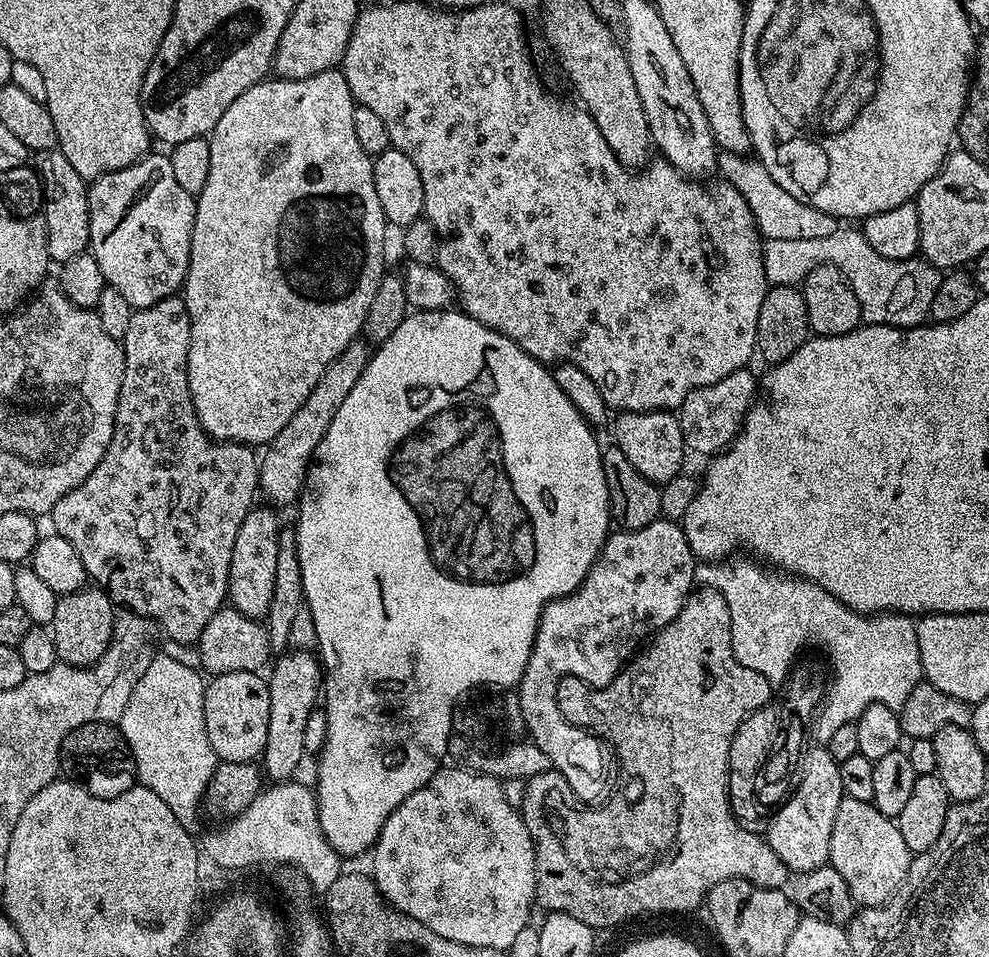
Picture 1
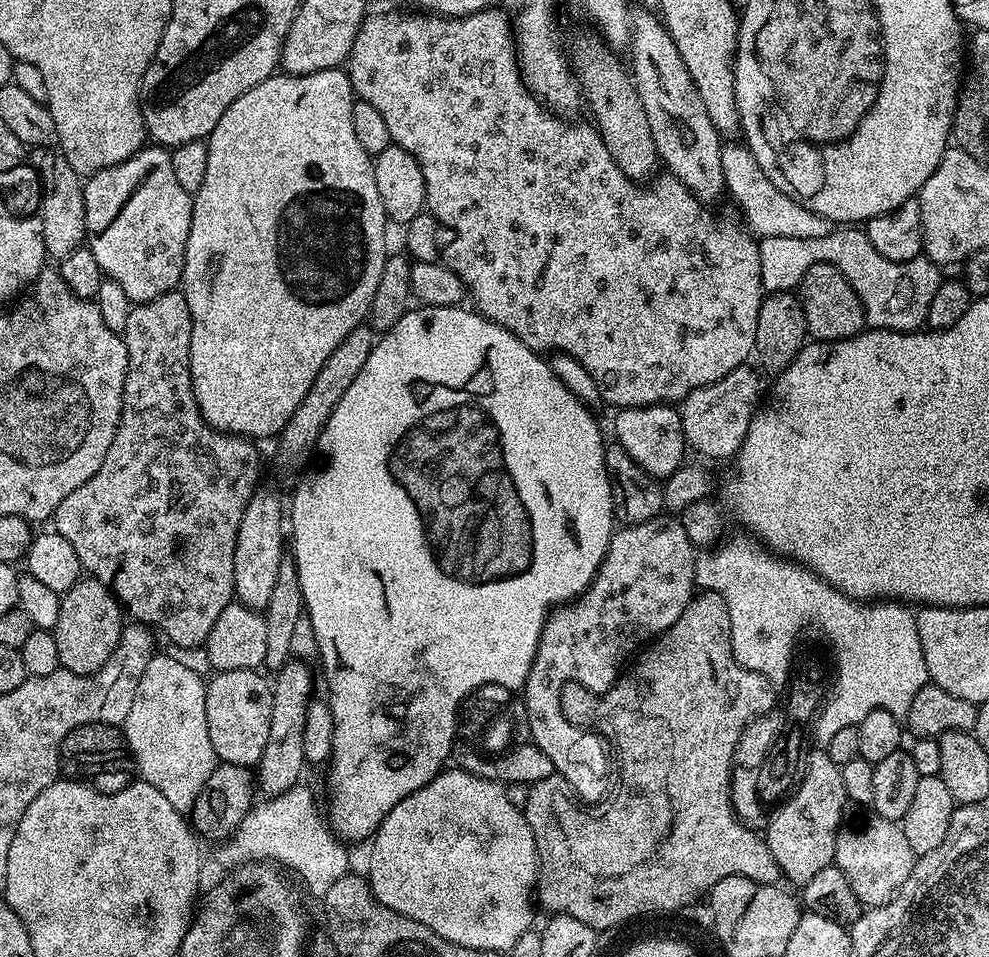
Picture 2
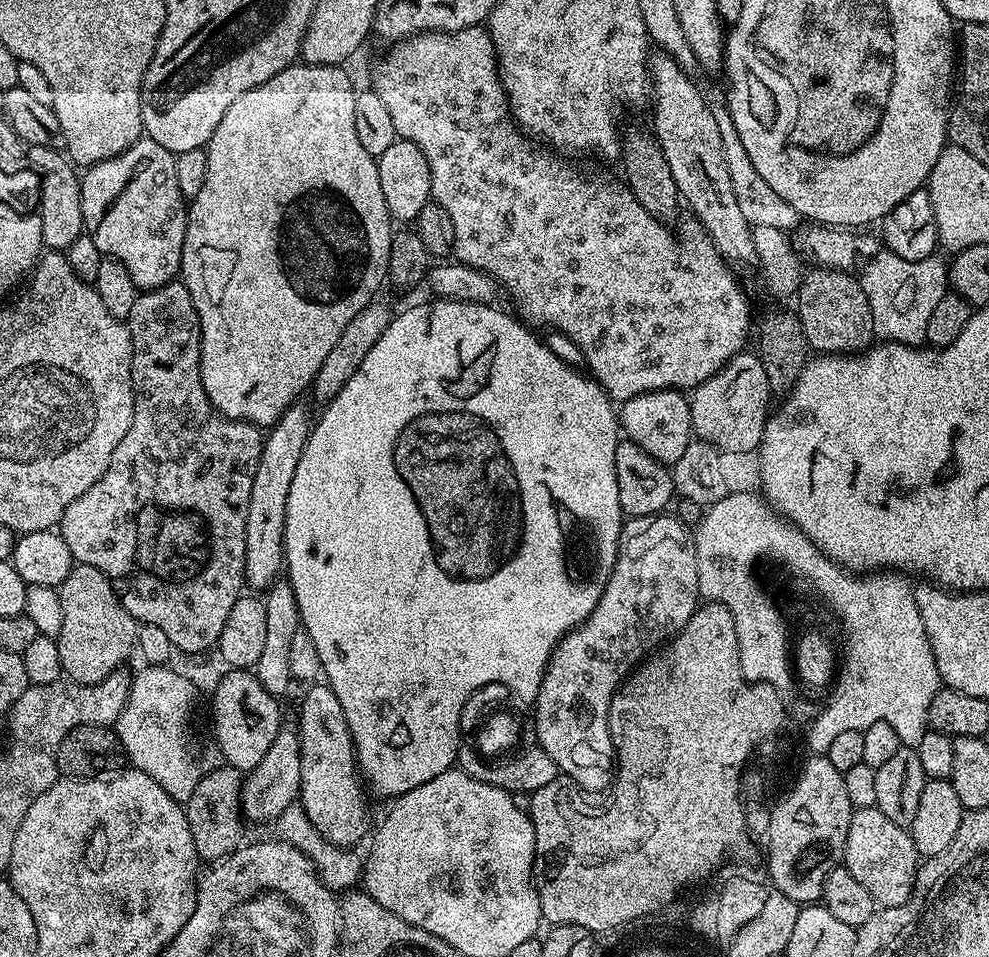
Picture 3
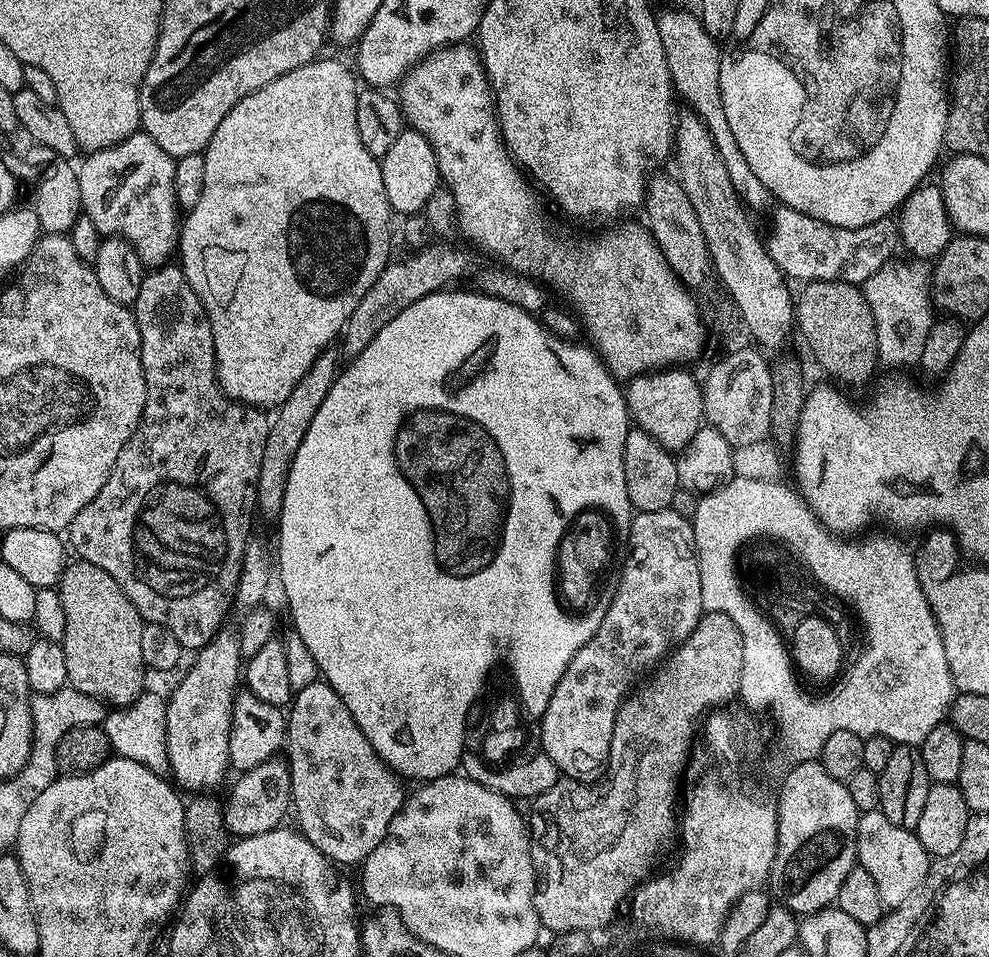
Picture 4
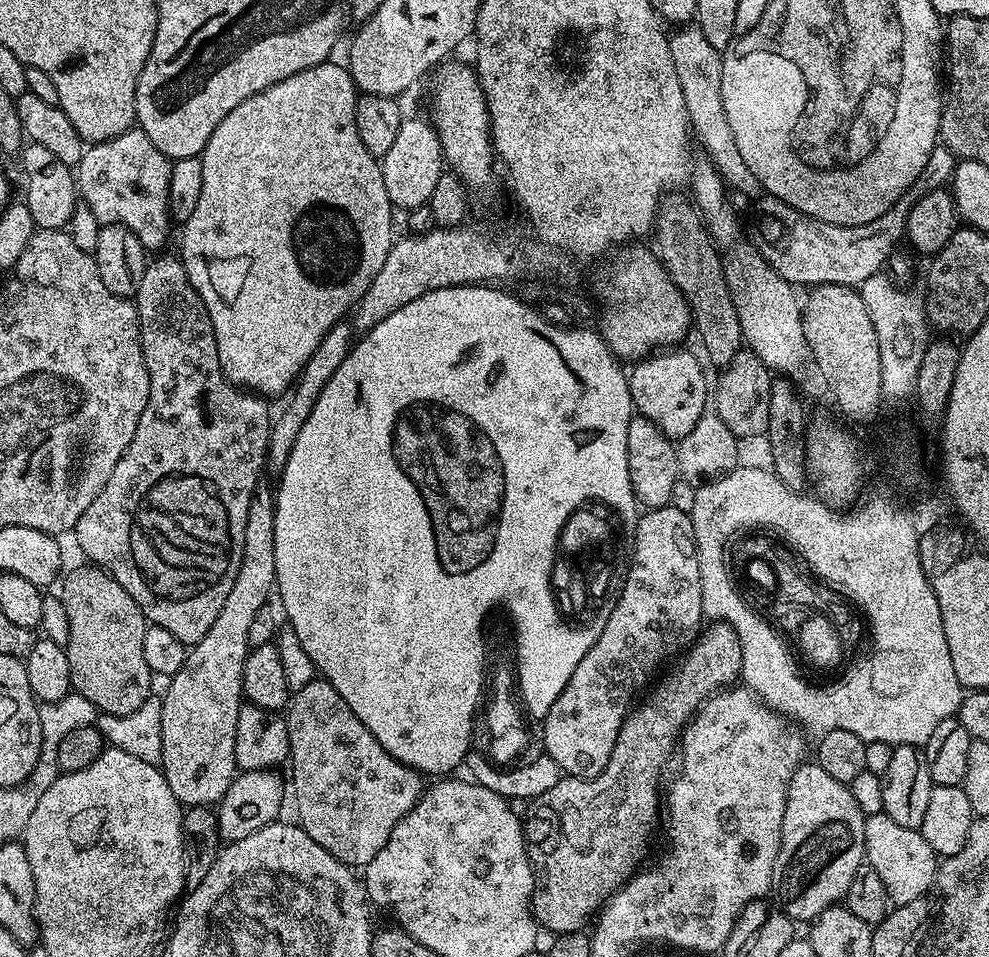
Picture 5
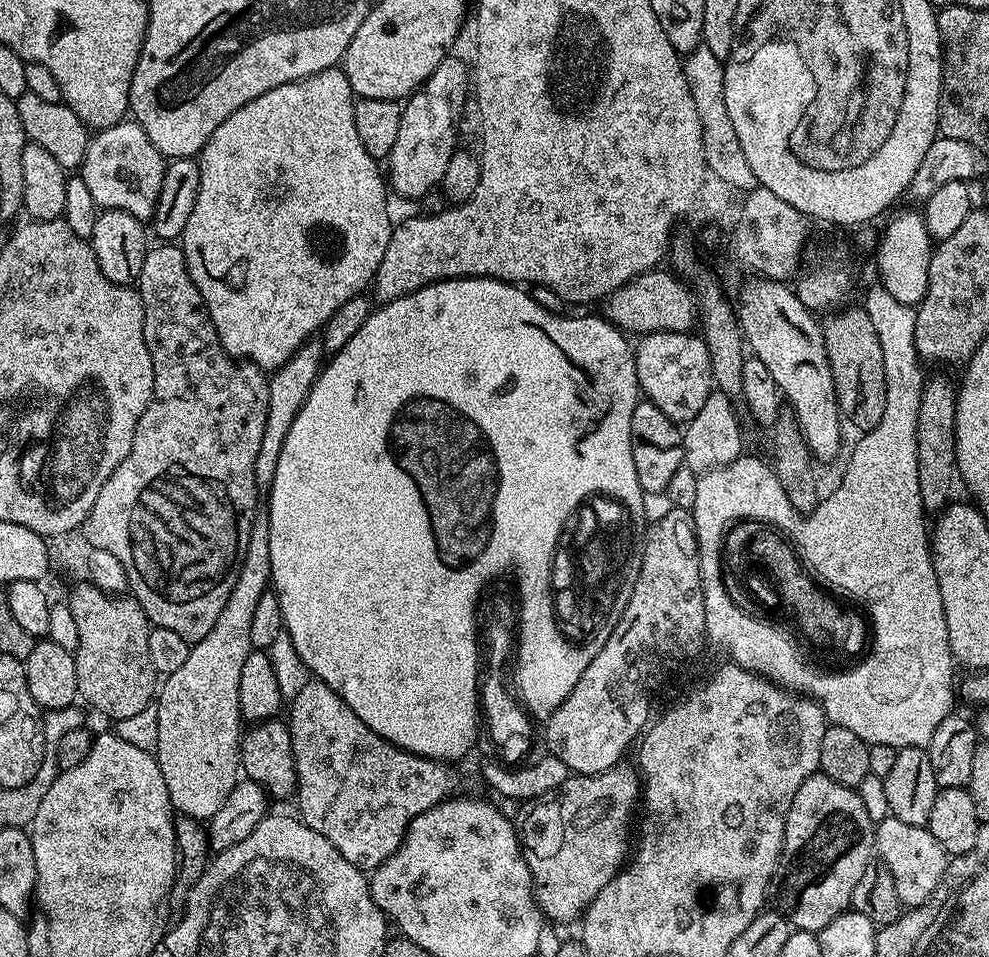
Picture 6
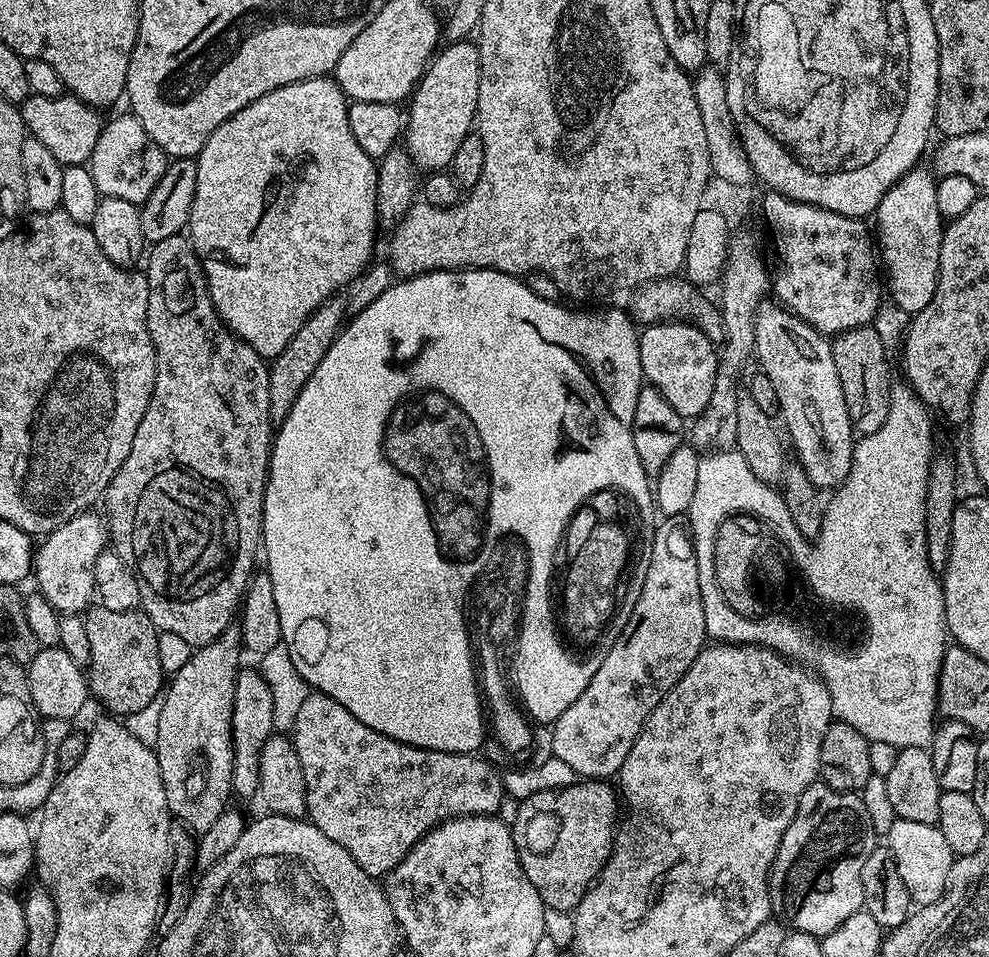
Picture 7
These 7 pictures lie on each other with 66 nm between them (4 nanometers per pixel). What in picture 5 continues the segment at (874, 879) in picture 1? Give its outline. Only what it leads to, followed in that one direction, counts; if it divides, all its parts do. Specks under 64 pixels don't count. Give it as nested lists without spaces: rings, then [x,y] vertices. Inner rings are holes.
[[[884,811],[864,818],[864,855],[867,867],[882,878],[888,899],[896,906],[925,895],[936,879],[938,857],[930,842],[926,842],[919,830],[898,826]]]

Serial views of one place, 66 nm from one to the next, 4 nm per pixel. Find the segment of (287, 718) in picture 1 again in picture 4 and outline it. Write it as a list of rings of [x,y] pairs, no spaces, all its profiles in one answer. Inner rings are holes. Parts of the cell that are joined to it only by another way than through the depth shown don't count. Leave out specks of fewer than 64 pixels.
[[[273,758],[254,766],[254,770],[241,772],[235,777],[236,785],[232,788],[224,804],[224,821],[233,837],[243,838],[254,834],[266,834],[281,827],[284,815],[289,815],[292,802],[292,778],[288,761]]]

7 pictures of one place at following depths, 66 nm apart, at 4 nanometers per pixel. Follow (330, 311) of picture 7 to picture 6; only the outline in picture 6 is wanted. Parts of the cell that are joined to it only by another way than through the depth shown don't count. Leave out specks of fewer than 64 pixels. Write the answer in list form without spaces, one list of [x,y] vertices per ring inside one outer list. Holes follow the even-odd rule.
[[[319,339],[307,340],[285,364],[275,369],[268,376],[268,405],[266,406],[266,430],[262,434],[262,450],[258,450],[258,462],[254,464],[256,491],[267,494],[272,490],[274,470],[278,470],[278,454],[282,454],[282,446],[286,442],[286,434],[290,434],[290,426],[294,426],[294,418],[298,410],[306,402],[316,377],[320,374],[326,353]]]

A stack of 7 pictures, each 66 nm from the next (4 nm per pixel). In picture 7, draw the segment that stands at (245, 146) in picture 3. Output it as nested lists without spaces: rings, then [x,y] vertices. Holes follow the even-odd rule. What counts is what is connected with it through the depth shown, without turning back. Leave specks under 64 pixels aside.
[[[311,76],[309,80],[299,80],[293,84],[282,86],[238,110],[231,116],[202,146],[199,156],[195,157],[198,166],[198,186],[194,190],[194,206],[190,210],[186,235],[191,240],[196,256],[208,279],[208,293],[221,322],[236,335],[239,340],[245,340],[260,356],[275,358],[286,350],[290,338],[298,334],[302,322],[310,318],[316,310],[340,291],[347,289],[356,277],[373,263],[372,251],[376,248],[376,226],[378,227],[376,195],[378,194],[377,161],[371,160],[358,146],[354,134],[350,134],[350,118],[348,105],[350,101],[335,79],[328,76]]]

